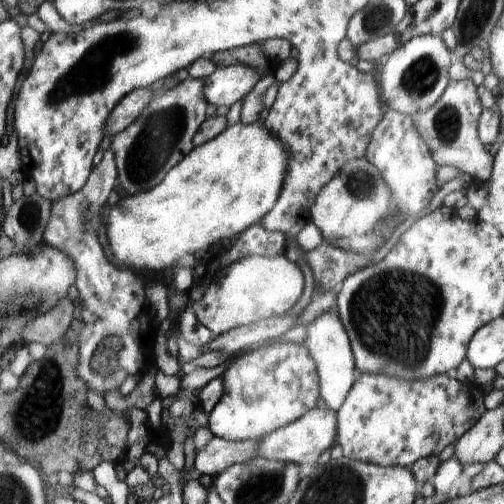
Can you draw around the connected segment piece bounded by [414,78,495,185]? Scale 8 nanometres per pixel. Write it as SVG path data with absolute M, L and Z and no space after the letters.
M469 78L461 82L452 81L443 98L425 113L418 113L414 123L436 164L455 166L464 177L478 178L485 185L491 179L495 158L492 151L486 152L483 141L479 139L478 126L483 108L476 89Z

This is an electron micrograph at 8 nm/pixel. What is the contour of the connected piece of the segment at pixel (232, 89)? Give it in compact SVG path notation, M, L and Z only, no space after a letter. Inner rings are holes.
M244 65L218 67L211 75L204 78L207 102L214 106L232 106L252 90L262 76Z

